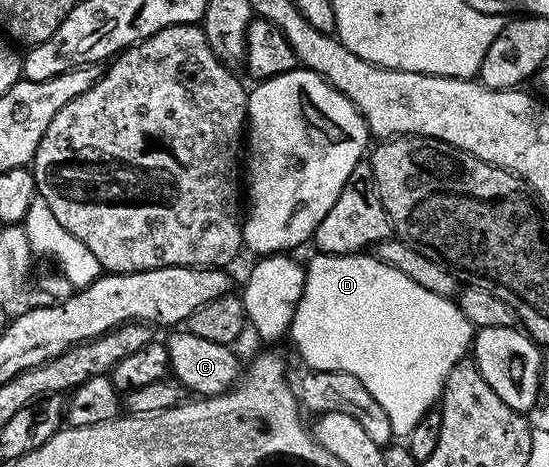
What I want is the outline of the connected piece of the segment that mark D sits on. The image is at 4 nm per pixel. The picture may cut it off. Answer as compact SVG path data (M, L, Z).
M330 253L313 255L305 269L303 315L304 311L305 333L295 334L293 341L297 344L297 351L302 359L309 364L308 368L313 371L339 371L347 375L355 375L355 379L359 379L359 383L363 383L363 387L367 387L367 391L371 391L375 403L379 403L379 407L383 407L383 415L387 415L387 419L391 419L393 432L401 439L408 438L412 429L425 417L425 414L438 404L451 367L455 367L455 363L462 361L470 352L475 336L472 323L463 315L460 304L456 300L440 297L427 291L427 287L419 287L419 283L411 283L411 279L407 279L407 275L403 275L403 271L395 271L395 267L387 267L387 263L383 263L375 255L350 255L348 257Z

